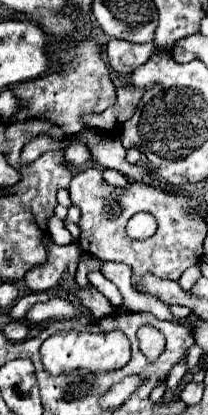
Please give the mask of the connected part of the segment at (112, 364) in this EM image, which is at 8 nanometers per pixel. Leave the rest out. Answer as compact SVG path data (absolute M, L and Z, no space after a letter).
M60 331L48 337L40 349L42 363L50 375L58 376L76 369L86 371L110 371L120 369L130 361L130 341L122 331L110 333L78 333L78 331Z

